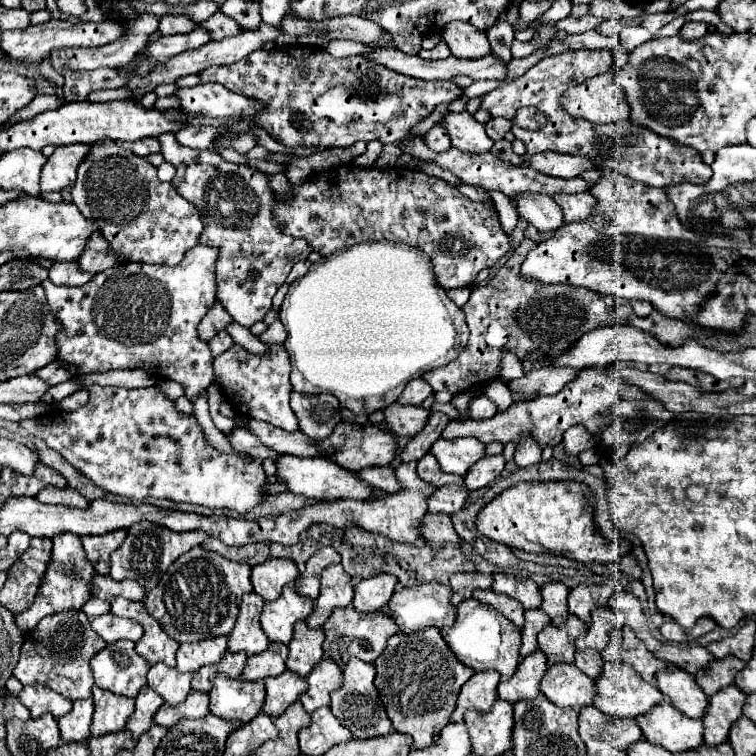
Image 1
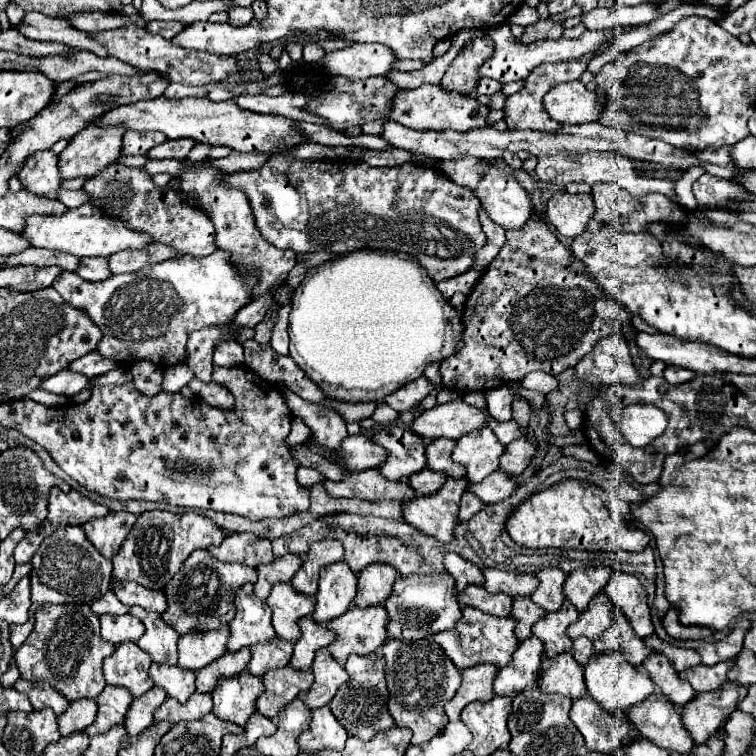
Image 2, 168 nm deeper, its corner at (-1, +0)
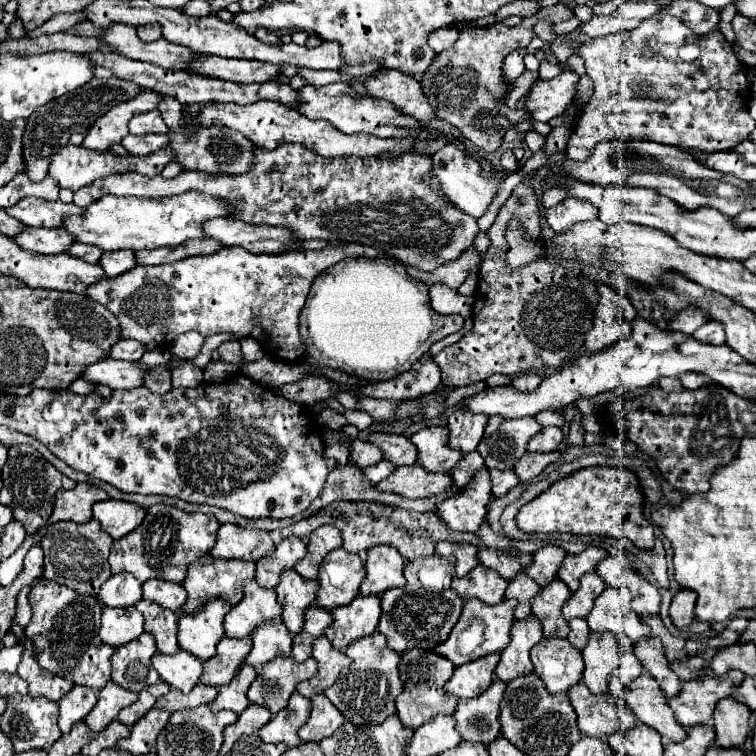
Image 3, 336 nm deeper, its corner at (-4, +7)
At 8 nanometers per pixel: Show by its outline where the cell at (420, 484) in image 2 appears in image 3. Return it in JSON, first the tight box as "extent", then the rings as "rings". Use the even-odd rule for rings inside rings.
{"extent":[451,452,485,490],"rings":[[[477,452],[467,454],[467,456],[451,470],[455,488],[457,488],[457,490],[465,488],[465,486],[475,478],[475,474],[477,474],[481,468],[485,468],[485,462],[483,462],[481,454],[477,454]]]}

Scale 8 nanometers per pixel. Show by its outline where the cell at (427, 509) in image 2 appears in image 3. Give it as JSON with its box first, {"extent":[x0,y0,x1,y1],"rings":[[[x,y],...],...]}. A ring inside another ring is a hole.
{"extent":[439,470,491,534],"rings":[[[481,470],[461,494],[447,498],[439,504],[439,516],[451,530],[475,534],[485,520],[489,502],[491,502],[491,480],[489,472]]]}

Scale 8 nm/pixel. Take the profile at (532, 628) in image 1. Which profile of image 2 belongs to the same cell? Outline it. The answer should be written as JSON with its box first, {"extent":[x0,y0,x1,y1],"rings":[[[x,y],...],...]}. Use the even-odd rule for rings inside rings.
{"extent":[512,597,544,641],"rings":[[[516,597],[512,605],[512,617],[516,619],[516,637],[526,641],[532,635],[534,623],[544,615],[544,609],[534,605],[530,597]]]}

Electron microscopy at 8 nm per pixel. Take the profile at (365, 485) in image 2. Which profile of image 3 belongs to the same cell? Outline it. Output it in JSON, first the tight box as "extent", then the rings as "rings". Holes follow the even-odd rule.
{"extent":[377,464,453,498],"rings":[[[417,464],[399,466],[393,476],[377,484],[379,490],[393,492],[405,498],[427,498],[427,496],[443,494],[451,486],[453,486],[453,478],[449,478],[449,472],[429,472]]]}

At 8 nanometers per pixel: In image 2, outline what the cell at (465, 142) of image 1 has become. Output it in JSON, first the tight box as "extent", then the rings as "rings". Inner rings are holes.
{"extent":[390,85,488,133],"rings":[[[424,85],[412,91],[400,91],[394,99],[394,109],[390,117],[410,129],[428,129],[428,131],[460,131],[466,133],[470,129],[484,129],[486,127],[486,117],[488,117],[488,107],[480,105],[476,99],[462,97],[460,93],[446,93],[440,85]]]}

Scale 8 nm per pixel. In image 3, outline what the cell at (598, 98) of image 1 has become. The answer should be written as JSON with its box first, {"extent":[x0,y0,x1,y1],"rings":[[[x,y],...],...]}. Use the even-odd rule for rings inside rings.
{"extent":[525,72,579,122],"rings":[[[561,72],[549,80],[537,80],[529,94],[525,108],[529,114],[539,122],[549,122],[565,112],[565,108],[575,98],[575,88],[579,82],[579,74],[575,72]]]}

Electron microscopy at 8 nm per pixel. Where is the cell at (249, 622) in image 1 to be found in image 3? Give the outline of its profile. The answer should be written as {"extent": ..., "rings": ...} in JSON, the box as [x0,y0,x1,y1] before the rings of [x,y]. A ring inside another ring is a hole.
{"extent":[225,580,281,638],"rings":[[[255,580],[245,582],[243,590],[243,600],[225,616],[225,634],[233,638],[247,638],[259,624],[281,616],[275,590],[265,590]]]}

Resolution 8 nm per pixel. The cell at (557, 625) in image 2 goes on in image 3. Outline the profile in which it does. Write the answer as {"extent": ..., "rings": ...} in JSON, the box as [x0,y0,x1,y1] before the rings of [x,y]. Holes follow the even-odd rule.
{"extent":[531,578,571,638],"rings":[[[553,578],[553,582],[541,588],[537,598],[533,598],[531,602],[533,614],[541,620],[543,634],[547,638],[567,638],[569,626],[561,614],[561,606],[569,598],[569,594],[571,590],[565,586],[565,582],[561,582],[559,578]]]}

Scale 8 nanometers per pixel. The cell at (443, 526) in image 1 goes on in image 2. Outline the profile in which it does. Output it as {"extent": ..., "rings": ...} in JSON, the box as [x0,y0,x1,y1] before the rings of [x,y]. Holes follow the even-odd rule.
{"extent":[458,493,484,523],"rings":[[[464,493],[462,501],[458,505],[458,523],[466,523],[476,511],[480,511],[484,507],[482,501],[478,501],[472,493]]]}

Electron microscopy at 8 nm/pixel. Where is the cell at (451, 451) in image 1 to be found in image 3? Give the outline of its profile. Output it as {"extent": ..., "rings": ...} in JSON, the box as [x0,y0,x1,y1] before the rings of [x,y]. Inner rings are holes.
{"extent":[477,418,541,470],"rings":[[[491,418],[477,452],[489,468],[509,470],[527,452],[529,438],[541,430],[535,418]]]}

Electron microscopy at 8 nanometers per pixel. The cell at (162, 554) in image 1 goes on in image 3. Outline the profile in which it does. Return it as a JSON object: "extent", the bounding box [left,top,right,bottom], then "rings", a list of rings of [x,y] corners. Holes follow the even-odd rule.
{"extent":[109,504,219,584],"rings":[[[155,504],[147,510],[141,526],[137,526],[131,534],[113,540],[109,554],[111,574],[129,572],[141,584],[151,578],[161,578],[181,584],[187,576],[189,564],[211,552],[217,530],[219,530],[219,522],[215,520],[215,516],[187,514],[175,506]]]}

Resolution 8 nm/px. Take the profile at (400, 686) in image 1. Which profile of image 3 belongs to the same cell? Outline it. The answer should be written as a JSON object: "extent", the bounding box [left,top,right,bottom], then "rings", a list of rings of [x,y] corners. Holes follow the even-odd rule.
{"extent":[397,650,457,728],"rings":[[[411,650],[401,656],[401,676],[405,680],[405,690],[397,696],[397,716],[401,718],[403,726],[419,728],[427,720],[431,720],[437,714],[453,714],[457,708],[457,698],[445,692],[445,682],[453,676],[455,666],[439,656],[437,652],[425,652],[425,650]]]}

